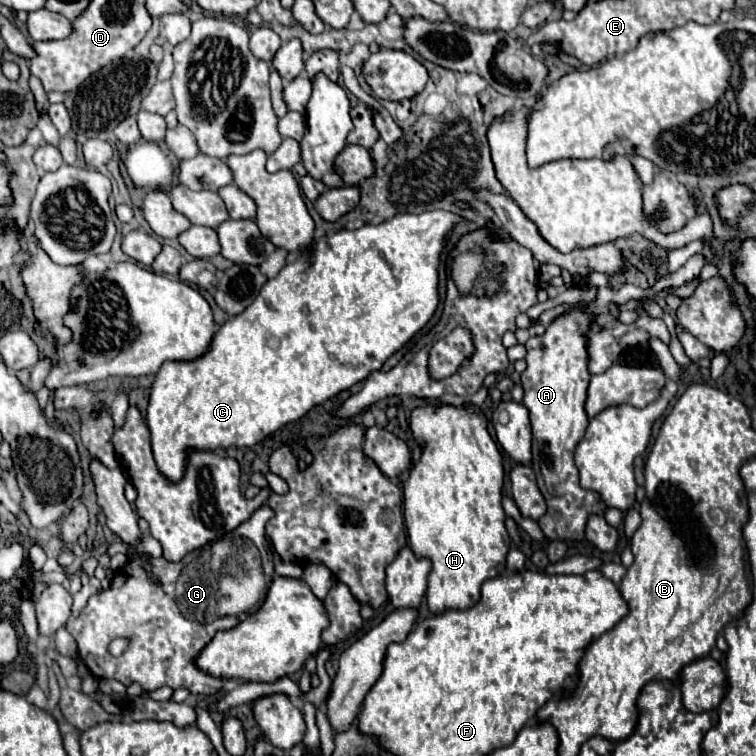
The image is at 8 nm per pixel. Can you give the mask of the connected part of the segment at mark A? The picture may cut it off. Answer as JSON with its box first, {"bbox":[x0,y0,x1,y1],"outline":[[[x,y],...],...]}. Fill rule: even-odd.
{"bbox":[521,309,601,539],"outline":[[[581,309],[571,311],[553,321],[547,331],[527,341],[527,369],[521,373],[525,389],[523,403],[531,413],[533,425],[533,461],[537,486],[547,501],[547,513],[539,517],[539,527],[547,539],[575,539],[585,537],[585,523],[591,513],[601,513],[601,499],[597,493],[579,485],[573,453],[581,443],[589,417],[585,413],[589,371],[585,333],[593,317]]]}

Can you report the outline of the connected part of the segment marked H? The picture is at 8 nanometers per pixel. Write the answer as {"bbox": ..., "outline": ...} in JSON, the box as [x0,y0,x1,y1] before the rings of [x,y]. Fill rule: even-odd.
{"bbox":[403,407,511,615],"outline":[[[419,407],[411,413],[411,429],[415,439],[425,449],[405,481],[403,515],[409,547],[419,559],[429,559],[433,563],[427,587],[427,605],[435,615],[449,609],[473,607],[481,597],[481,583],[497,577],[505,569],[511,539],[505,529],[505,511],[501,505],[503,465],[497,445],[489,437],[485,423],[485,417],[475,407]]]}

